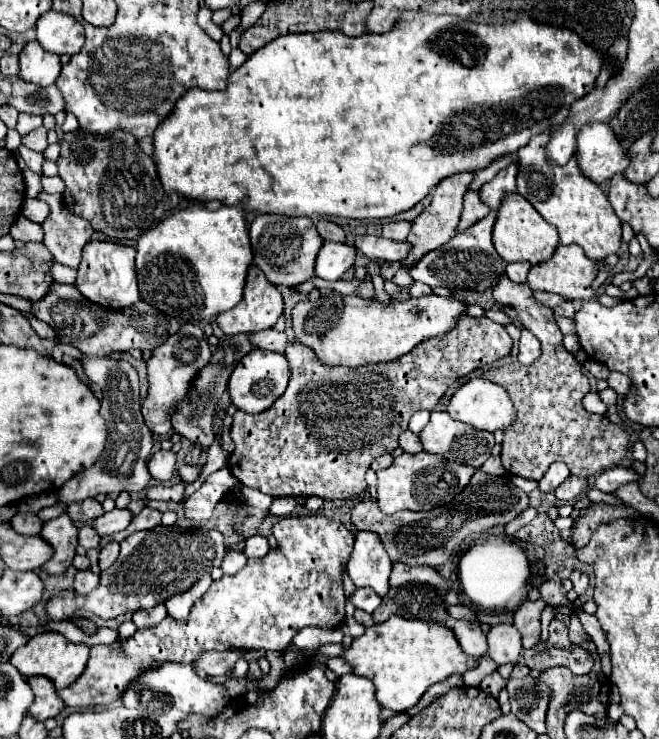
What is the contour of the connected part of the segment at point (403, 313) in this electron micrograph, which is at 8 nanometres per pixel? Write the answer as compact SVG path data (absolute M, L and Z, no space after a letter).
M331 293L313 303L297 303L291 311L291 325L295 339L307 345L319 357L319 361L323 361L323 365L355 369L361 365L387 363L403 357L423 339L449 331L461 313L465 313L463 301L439 295L381 305L377 299Z

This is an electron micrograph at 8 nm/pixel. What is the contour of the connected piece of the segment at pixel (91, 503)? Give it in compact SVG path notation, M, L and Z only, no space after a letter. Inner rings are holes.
M85 499L79 503L71 503L67 507L67 515L75 525L91 525L99 515L103 513L103 507L97 499Z

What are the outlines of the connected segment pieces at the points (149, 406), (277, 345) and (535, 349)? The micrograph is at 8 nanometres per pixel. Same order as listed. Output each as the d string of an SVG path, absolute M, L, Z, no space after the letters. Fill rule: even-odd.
M185 325L179 329L179 333L171 335L163 345L159 345L159 349L153 351L151 359L147 361L147 375L149 375L149 393L143 405L143 417L147 427L155 433L155 435L167 435L171 431L171 413L177 409L175 403L179 399L185 397L193 375L207 365L211 357L211 349L209 343L205 339L205 333L197 327L197 325ZM181 351L193 351L193 361L191 363L181 363L179 355Z
M265 329L265 331L249 335L249 341L257 349L269 349L269 351L283 353L285 345L287 345L287 335L285 335L285 331L279 333L275 329Z
M521 329L521 339L519 339L519 363L531 365L537 357L541 355L541 343L539 339L529 333L527 329Z

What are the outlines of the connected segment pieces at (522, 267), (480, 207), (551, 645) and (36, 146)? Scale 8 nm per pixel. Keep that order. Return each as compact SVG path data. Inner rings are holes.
M523 261L521 263L511 263L511 265L507 265L507 277L515 283L525 283L529 269L531 269L529 263L523 263Z
M467 191L465 199L463 199L463 213L461 213L457 231L465 231L467 227L477 223L479 219L487 217L487 213L489 213L489 207L479 201L479 193L477 191Z
M553 619L549 625L549 639L523 651L525 665L531 669L549 669L563 665L575 675L587 675L593 669L593 657L581 645L575 645L567 637L567 625Z
M39 127L39 129L31 131L31 133L27 133L23 137L23 143L29 149L33 149L33 151L45 151L45 147L47 147L47 129L45 127Z

